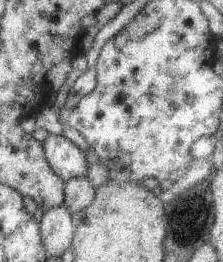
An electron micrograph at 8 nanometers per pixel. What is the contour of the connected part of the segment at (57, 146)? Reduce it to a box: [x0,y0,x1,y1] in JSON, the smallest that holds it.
[42,136,89,182]

